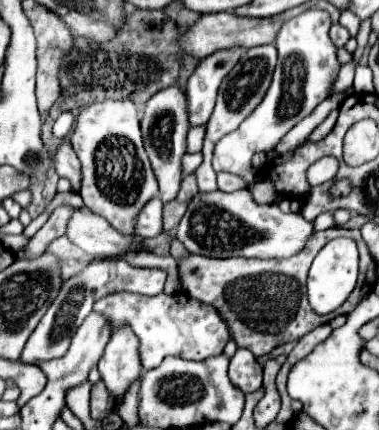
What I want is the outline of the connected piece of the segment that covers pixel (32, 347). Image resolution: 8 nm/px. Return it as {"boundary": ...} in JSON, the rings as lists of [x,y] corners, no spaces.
{"boundary":[[[110,259],[94,261],[82,273],[74,275],[72,279],[68,279],[62,285],[62,289],[60,289],[58,297],[54,299],[54,303],[50,305],[48,313],[42,317],[42,321],[38,323],[38,327],[34,329],[30,339],[26,341],[24,351],[20,355],[20,363],[34,365],[38,361],[50,361],[50,359],[58,359],[58,357],[66,355],[70,341],[74,337],[74,331],[88,317],[96,299],[110,295],[114,291],[158,295],[158,293],[164,291],[164,283],[166,283],[166,271],[156,269],[156,267],[154,269],[136,269],[136,267],[130,267],[130,265],[114,265],[114,261],[110,261]]]}

